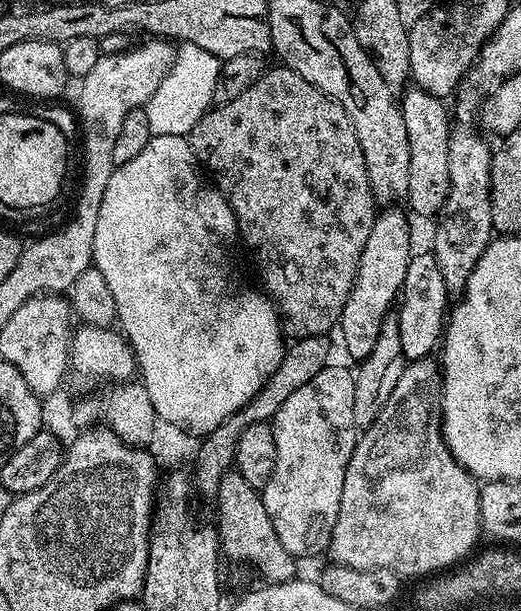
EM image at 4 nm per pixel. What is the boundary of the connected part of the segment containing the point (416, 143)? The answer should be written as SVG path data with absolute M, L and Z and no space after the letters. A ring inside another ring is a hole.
M418 86L405 90L399 100L400 112L406 121L406 141L410 141L410 185L406 203L420 215L435 216L443 211L450 189L450 111L444 108L444 103L441 96L431 95Z

